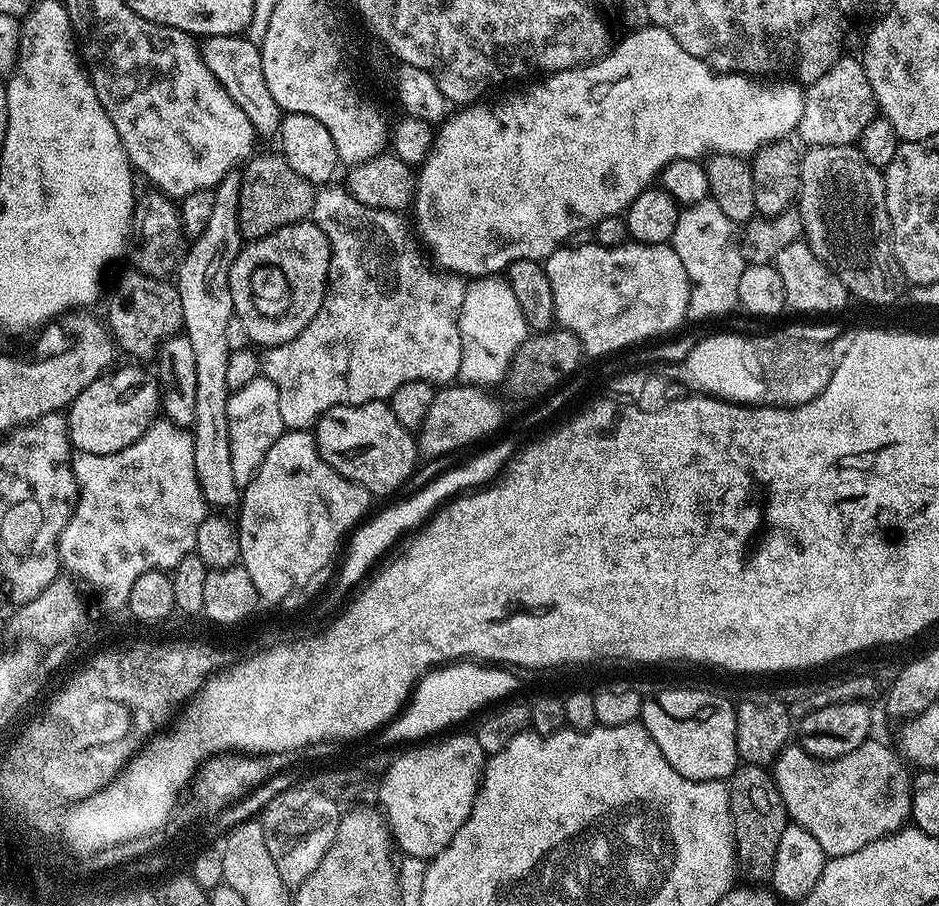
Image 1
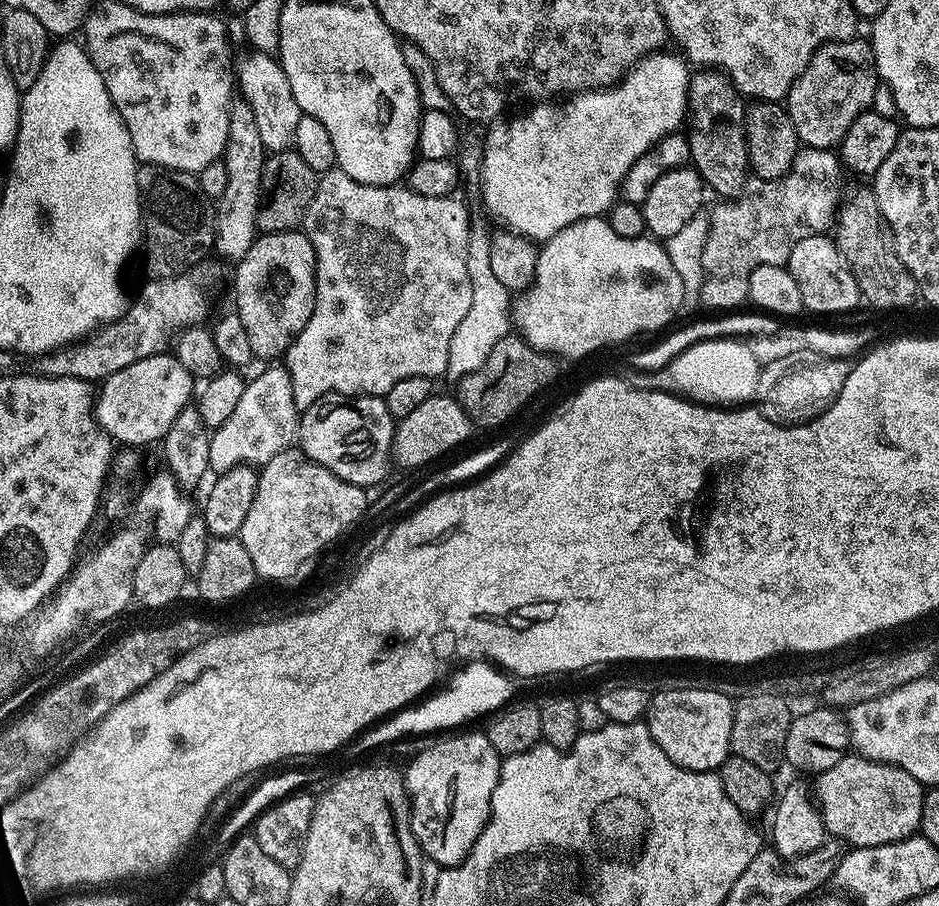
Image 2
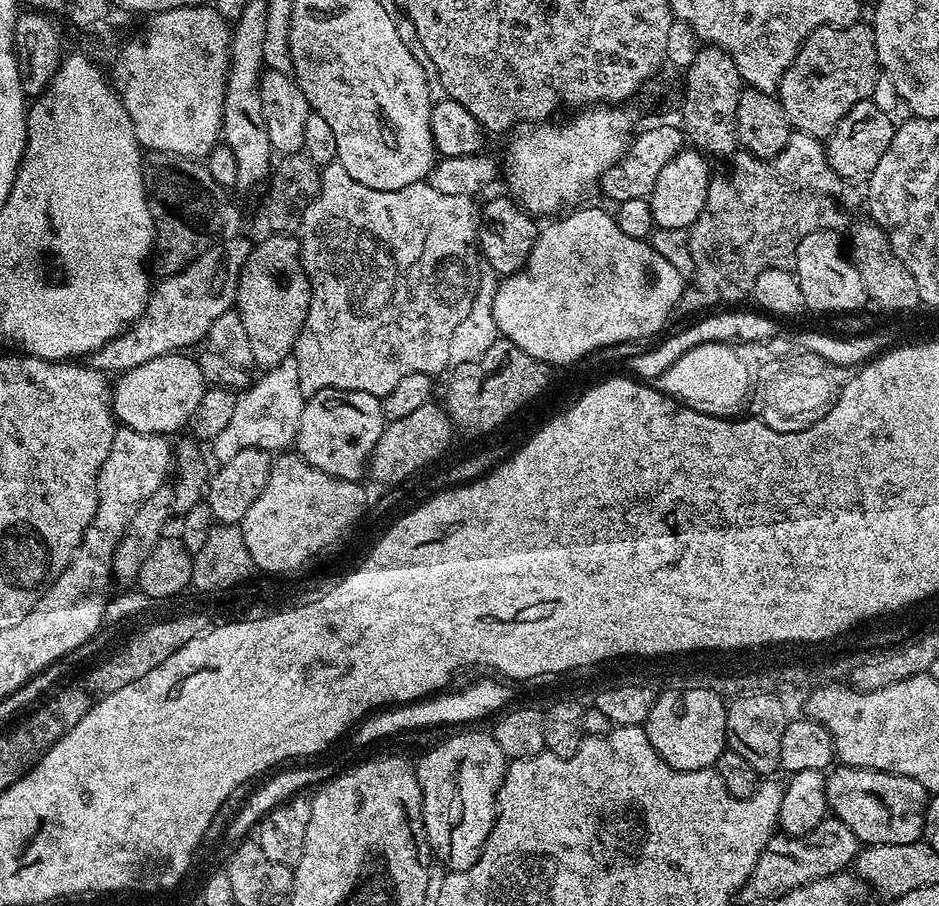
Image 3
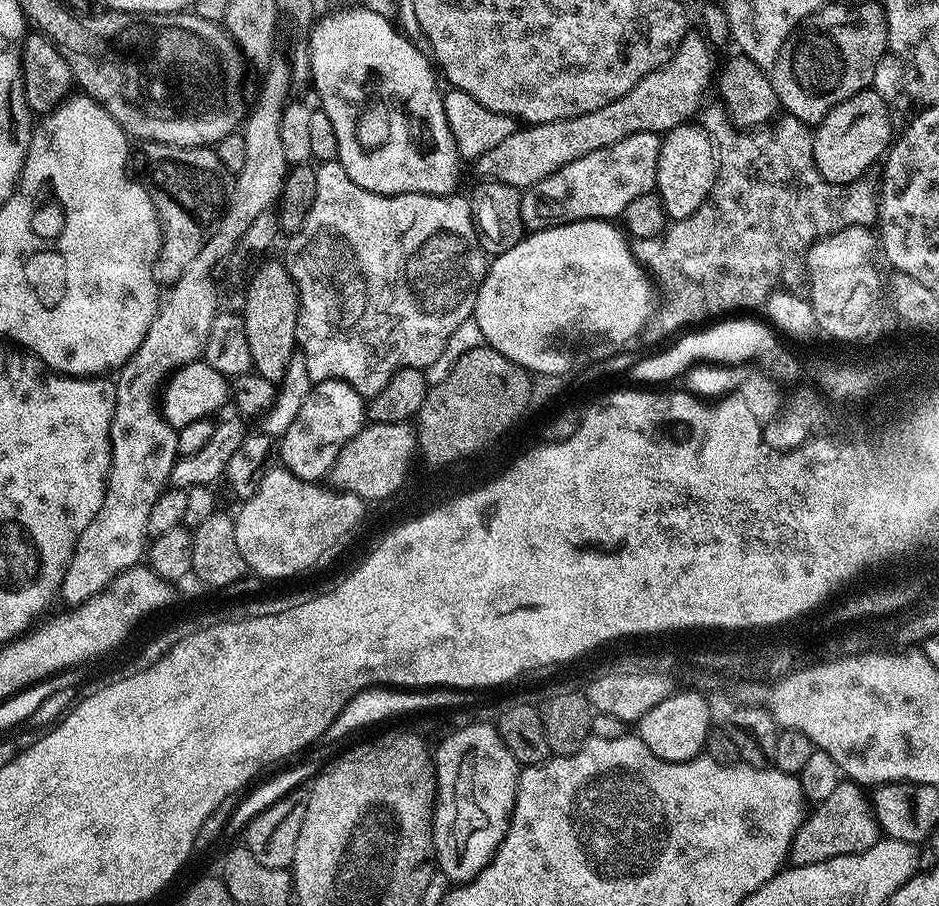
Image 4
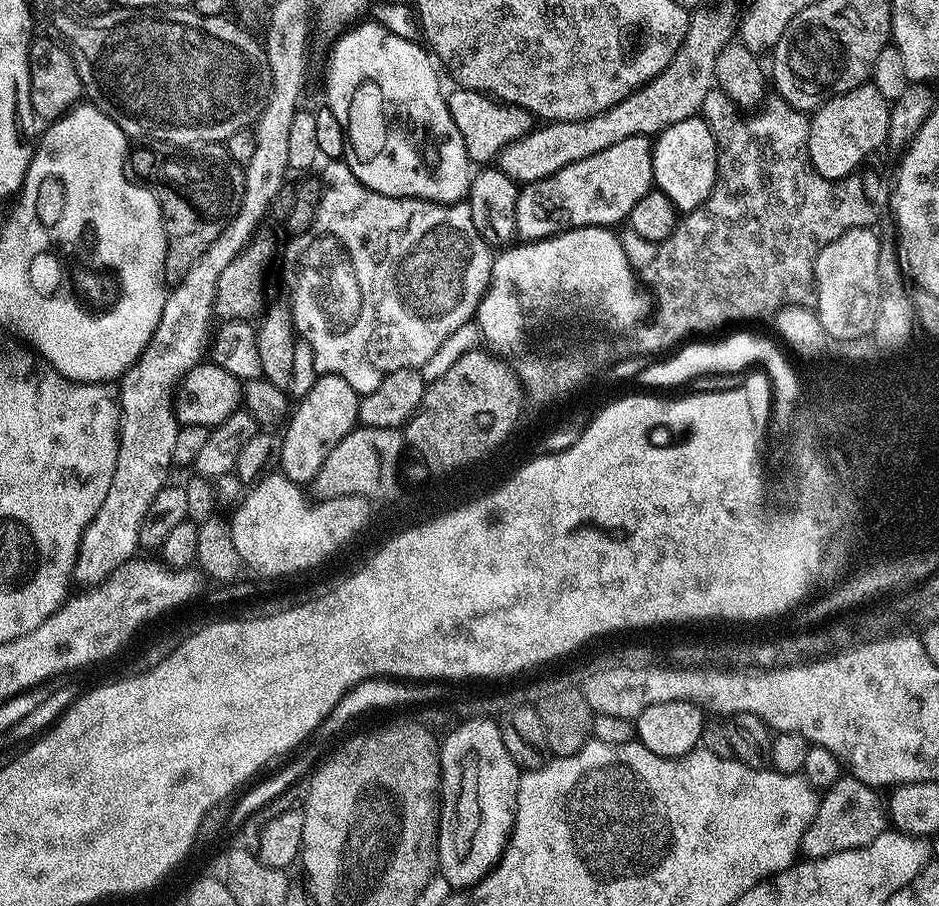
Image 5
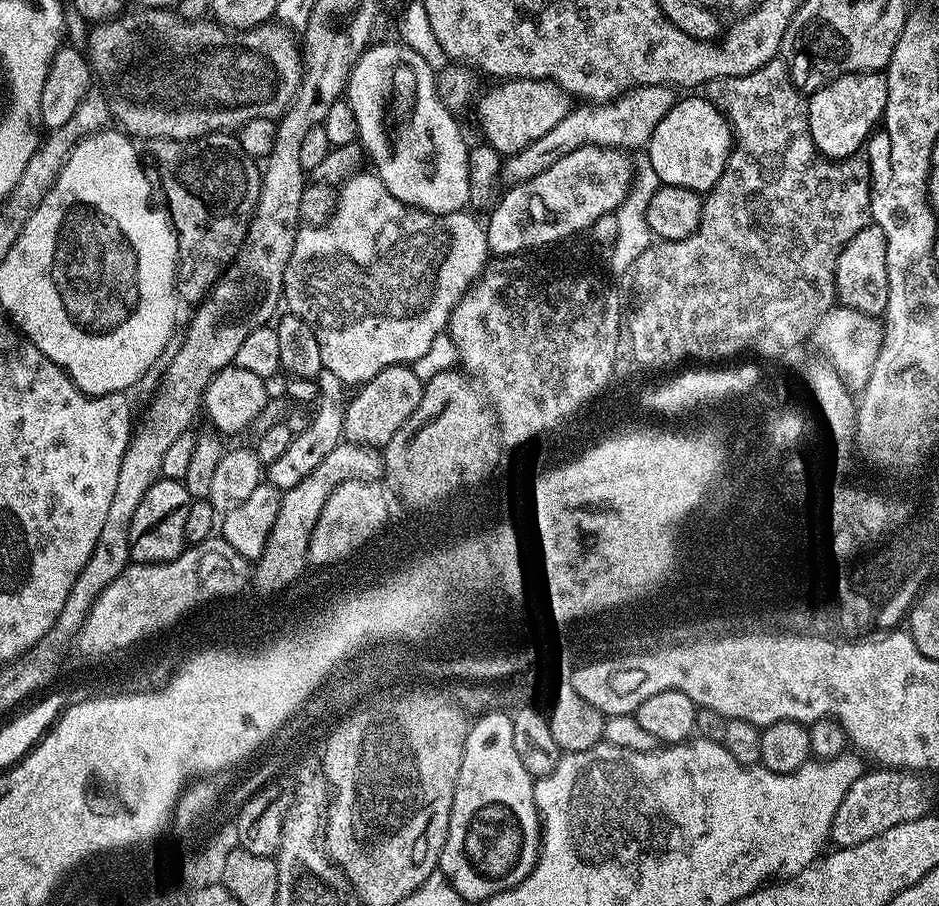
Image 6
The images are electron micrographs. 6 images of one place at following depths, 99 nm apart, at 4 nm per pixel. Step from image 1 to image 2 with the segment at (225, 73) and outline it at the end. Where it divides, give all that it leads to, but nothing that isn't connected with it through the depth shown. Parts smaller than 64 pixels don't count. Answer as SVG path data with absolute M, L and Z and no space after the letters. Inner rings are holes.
M248 50L244 57L234 64L234 84L242 95L243 103L254 112L254 122L258 122L258 135L262 137L269 153L283 152L292 144L294 130L298 130L301 110L294 102L294 90L282 70L279 59L272 52Z

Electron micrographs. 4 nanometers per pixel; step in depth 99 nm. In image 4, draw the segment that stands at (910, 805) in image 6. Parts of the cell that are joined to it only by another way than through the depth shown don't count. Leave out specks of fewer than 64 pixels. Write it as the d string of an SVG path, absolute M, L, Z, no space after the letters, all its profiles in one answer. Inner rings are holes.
M841 782L834 794L830 794L830 798L815 805L805 815L800 829L792 835L788 860L795 866L810 866L814 862L870 850L870 846L874 846L881 839L882 833L872 815L869 799L863 792L865 791L861 785L855 782Z

